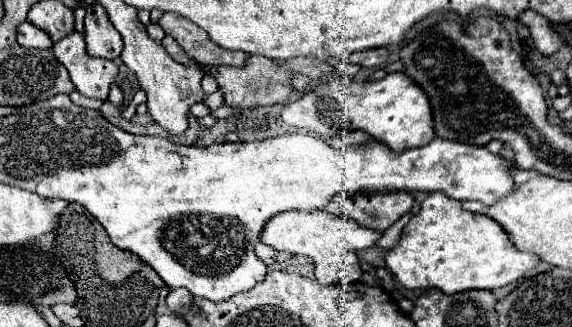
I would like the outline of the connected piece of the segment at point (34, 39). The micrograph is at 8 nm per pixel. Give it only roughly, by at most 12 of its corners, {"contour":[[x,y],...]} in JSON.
{"contour":[[28,21],[18,29],[18,43],[28,49],[48,49],[48,35]]}

